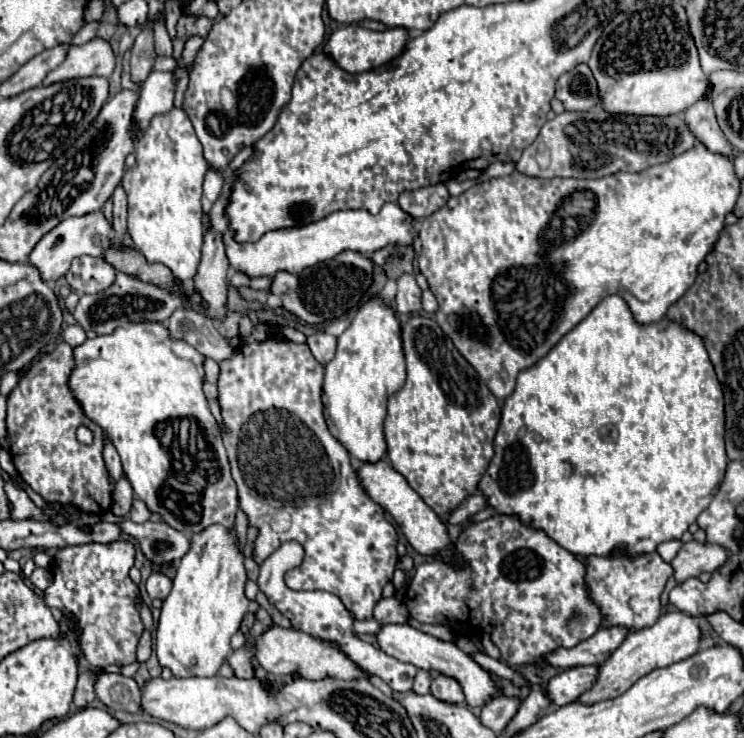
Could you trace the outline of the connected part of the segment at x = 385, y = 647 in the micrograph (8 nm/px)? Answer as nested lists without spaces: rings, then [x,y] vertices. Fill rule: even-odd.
[[[404,623],[404,625],[384,625],[382,631],[378,633],[378,643],[384,653],[388,653],[390,657],[396,657],[398,661],[410,663],[424,671],[438,671],[438,673],[446,673],[446,677],[454,677],[462,685],[468,707],[482,707],[492,697],[500,695],[500,687],[492,679],[492,675],[488,671],[484,671],[470,655],[466,655],[462,649],[458,649],[458,645],[454,641],[440,641],[440,639],[430,637],[430,635],[414,629],[412,625]]]

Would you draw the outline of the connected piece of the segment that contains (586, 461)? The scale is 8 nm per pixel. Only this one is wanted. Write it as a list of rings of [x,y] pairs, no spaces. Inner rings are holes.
[[[608,295],[592,309],[586,319],[582,319],[570,333],[566,333],[546,357],[519,373],[514,393],[504,401],[502,421],[494,437],[494,457],[478,481],[478,493],[486,497],[488,507],[492,507],[496,515],[510,513],[518,517],[522,525],[544,531],[560,547],[582,559],[592,555],[614,557],[614,553],[638,557],[654,553],[662,541],[682,539],[682,533],[688,531],[688,527],[710,505],[712,497],[720,489],[726,467],[728,457],[724,449],[724,397],[702,339],[668,319],[660,319],[658,323],[650,325],[638,325],[632,319],[624,299],[618,295]]]

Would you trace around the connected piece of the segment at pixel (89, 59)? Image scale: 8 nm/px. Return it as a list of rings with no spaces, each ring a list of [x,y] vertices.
[[[92,39],[86,45],[72,45],[62,65],[52,69],[42,85],[54,85],[54,81],[68,81],[74,77],[108,77],[114,71],[114,53],[102,39]]]

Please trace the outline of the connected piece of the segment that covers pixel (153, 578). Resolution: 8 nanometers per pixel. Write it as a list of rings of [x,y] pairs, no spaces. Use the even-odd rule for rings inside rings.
[[[152,573],[146,581],[146,593],[150,599],[164,601],[172,589],[172,581],[164,573]]]

